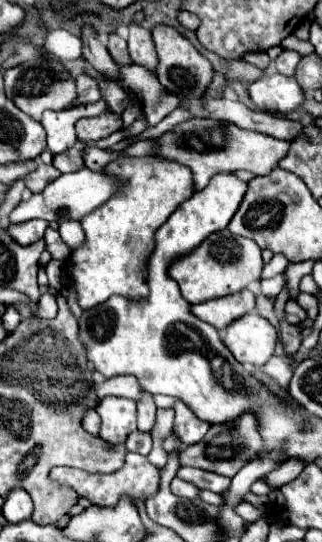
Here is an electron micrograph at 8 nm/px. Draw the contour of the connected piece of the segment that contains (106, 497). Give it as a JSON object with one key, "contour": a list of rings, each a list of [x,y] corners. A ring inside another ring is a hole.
{"contour":[[[129,452],[129,454],[127,454],[127,460],[125,460],[125,466],[123,466],[121,470],[113,472],[113,474],[93,476],[93,474],[87,474],[87,472],[77,470],[77,468],[53,468],[53,472],[49,472],[49,478],[51,478],[51,480],[57,480],[57,484],[65,484],[67,488],[73,488],[79,496],[87,498],[87,500],[89,500],[91,504],[95,504],[95,506],[113,508],[113,506],[117,506],[117,500],[119,500],[121,496],[129,496],[135,506],[139,504],[139,500],[153,496],[153,494],[157,492],[157,488],[159,488],[161,472],[163,472],[163,468],[153,466],[153,464],[147,460],[147,456]]]}

